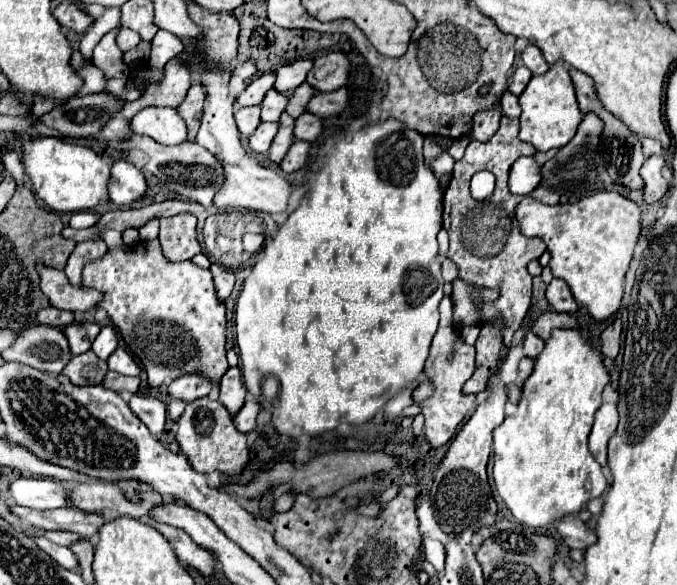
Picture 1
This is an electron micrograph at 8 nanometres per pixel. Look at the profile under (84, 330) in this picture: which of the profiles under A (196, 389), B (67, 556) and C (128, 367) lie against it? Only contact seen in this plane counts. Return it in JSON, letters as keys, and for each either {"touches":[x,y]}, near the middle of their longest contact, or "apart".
{"A":"apart","B":"apart","C":"apart"}

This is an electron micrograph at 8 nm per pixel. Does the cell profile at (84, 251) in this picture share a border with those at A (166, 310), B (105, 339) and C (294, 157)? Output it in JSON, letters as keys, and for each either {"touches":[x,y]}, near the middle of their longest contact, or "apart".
{"A":{"touches":[88,263]},"B":"apart","C":"apart"}

